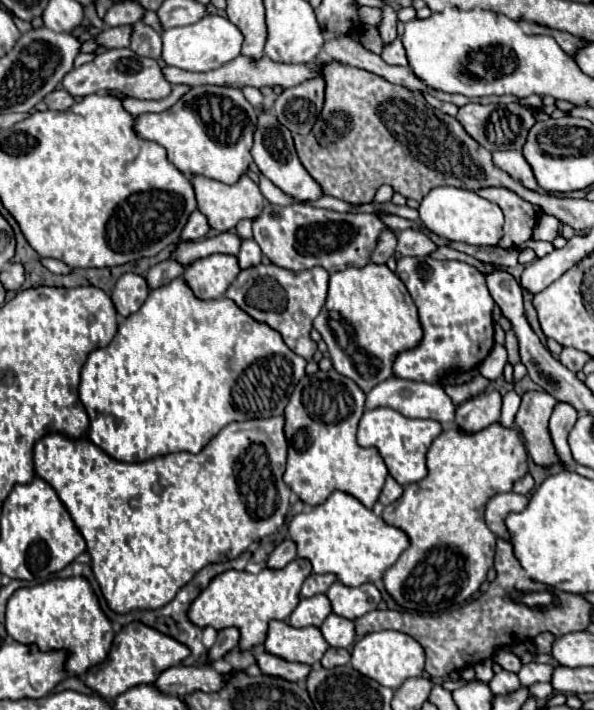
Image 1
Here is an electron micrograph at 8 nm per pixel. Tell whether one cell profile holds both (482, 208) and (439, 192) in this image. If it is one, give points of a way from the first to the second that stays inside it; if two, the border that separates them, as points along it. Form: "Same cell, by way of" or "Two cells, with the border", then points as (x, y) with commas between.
Same cell, by way of (474, 211)

